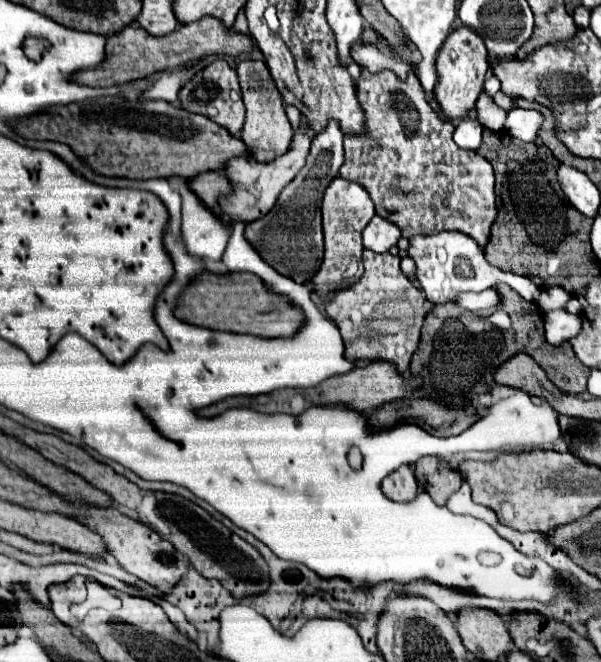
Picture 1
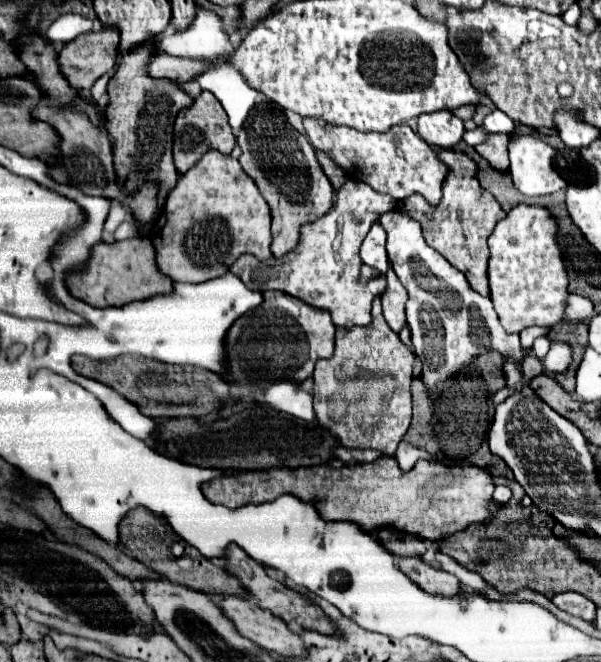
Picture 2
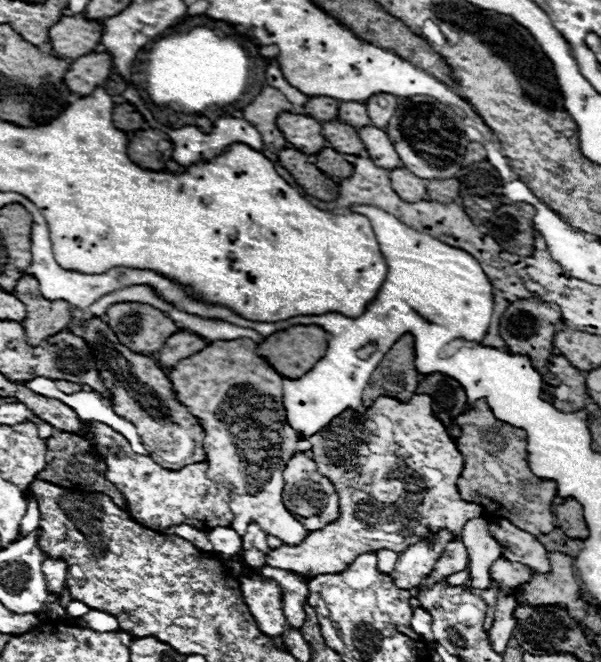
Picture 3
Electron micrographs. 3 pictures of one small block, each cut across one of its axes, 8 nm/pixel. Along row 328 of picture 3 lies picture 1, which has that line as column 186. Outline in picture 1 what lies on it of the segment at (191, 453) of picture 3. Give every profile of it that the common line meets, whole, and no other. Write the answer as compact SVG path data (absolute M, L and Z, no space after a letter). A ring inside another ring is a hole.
M224 60L212 62L210 66L200 70L186 86L182 86L180 88L180 102L182 102L182 108L186 108L186 112L210 116L214 122L222 124L232 136L238 136L242 130L244 104L242 104L238 76L236 76L236 70L232 70L228 66L228 62L224 62Z

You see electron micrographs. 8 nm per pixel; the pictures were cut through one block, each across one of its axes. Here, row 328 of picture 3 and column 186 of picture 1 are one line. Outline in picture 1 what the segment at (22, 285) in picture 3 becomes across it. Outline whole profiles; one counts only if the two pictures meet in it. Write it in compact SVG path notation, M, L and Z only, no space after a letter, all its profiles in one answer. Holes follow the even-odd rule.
M202 18L196 20L192 24L182 24L178 26L174 32L166 34L166 36L150 36L144 28L138 26L130 26L124 28L122 32L116 32L114 36L110 36L106 40L106 60L102 64L98 64L98 68L88 68L82 72L74 74L74 80L78 80L78 84L86 84L86 86L118 86L118 84L126 84L130 80L138 80L138 78L146 78L150 74L168 70L168 68L176 68L176 66L184 66L192 60L202 58L208 52L226 52L226 54L244 54L244 52L252 52L252 38L244 36L244 34L236 34L228 28L222 26L220 20L216 18Z

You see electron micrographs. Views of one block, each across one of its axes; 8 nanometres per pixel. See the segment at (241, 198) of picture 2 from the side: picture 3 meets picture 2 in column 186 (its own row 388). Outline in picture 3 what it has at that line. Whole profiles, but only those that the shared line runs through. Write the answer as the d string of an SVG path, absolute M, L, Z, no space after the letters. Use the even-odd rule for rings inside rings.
M250 338L240 340L216 340L202 348L198 354L192 354L180 360L170 372L168 378L172 382L172 392L176 400L188 408L188 412L200 422L204 428L204 452L206 452L206 478L224 486L230 486L234 492L230 494L230 508L234 512L232 528L244 536L250 522L256 522L266 534L280 538L284 544L294 546L300 544L306 536L306 528L284 508L282 490L284 476L282 470L296 454L298 434L288 426L286 410L282 404L282 376L256 354L258 344Z

